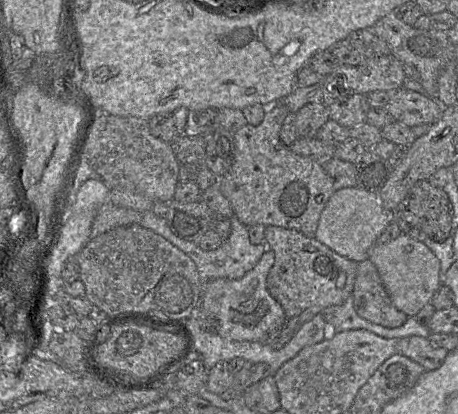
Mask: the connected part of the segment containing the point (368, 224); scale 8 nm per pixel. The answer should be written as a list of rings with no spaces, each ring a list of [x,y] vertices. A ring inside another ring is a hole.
[[[358,187],[334,191],[323,209],[315,239],[338,255],[356,263],[368,259],[378,237],[394,221],[394,213],[381,204],[379,194],[370,193]]]

